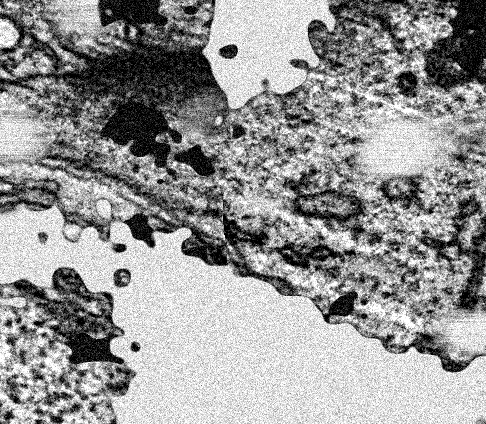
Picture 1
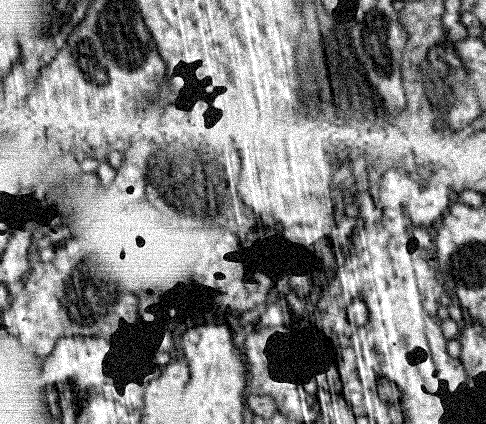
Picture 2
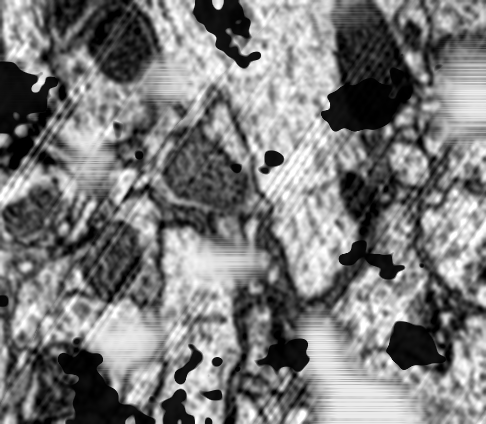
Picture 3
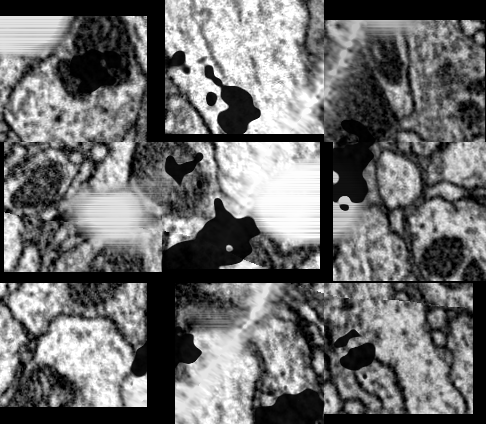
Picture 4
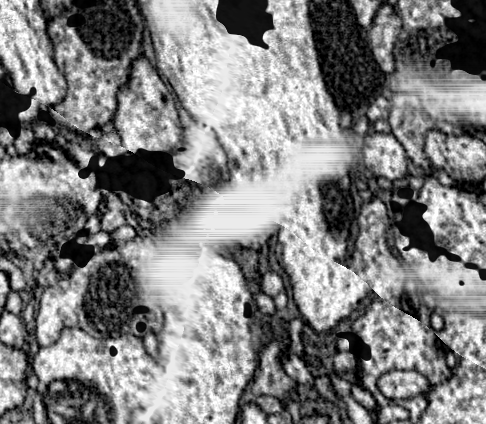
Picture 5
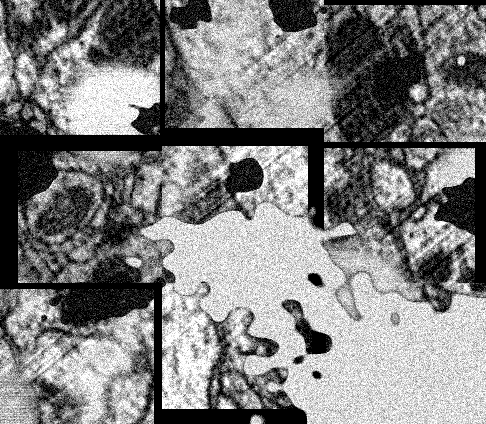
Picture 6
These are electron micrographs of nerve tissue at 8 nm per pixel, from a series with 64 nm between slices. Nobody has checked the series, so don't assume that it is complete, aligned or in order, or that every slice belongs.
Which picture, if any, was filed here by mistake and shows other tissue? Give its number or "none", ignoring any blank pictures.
1

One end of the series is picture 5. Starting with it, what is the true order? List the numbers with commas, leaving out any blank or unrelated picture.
5, 3, 6, 4, 2

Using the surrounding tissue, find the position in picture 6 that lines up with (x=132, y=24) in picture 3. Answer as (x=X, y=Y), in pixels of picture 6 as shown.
(x=137, y=8)

